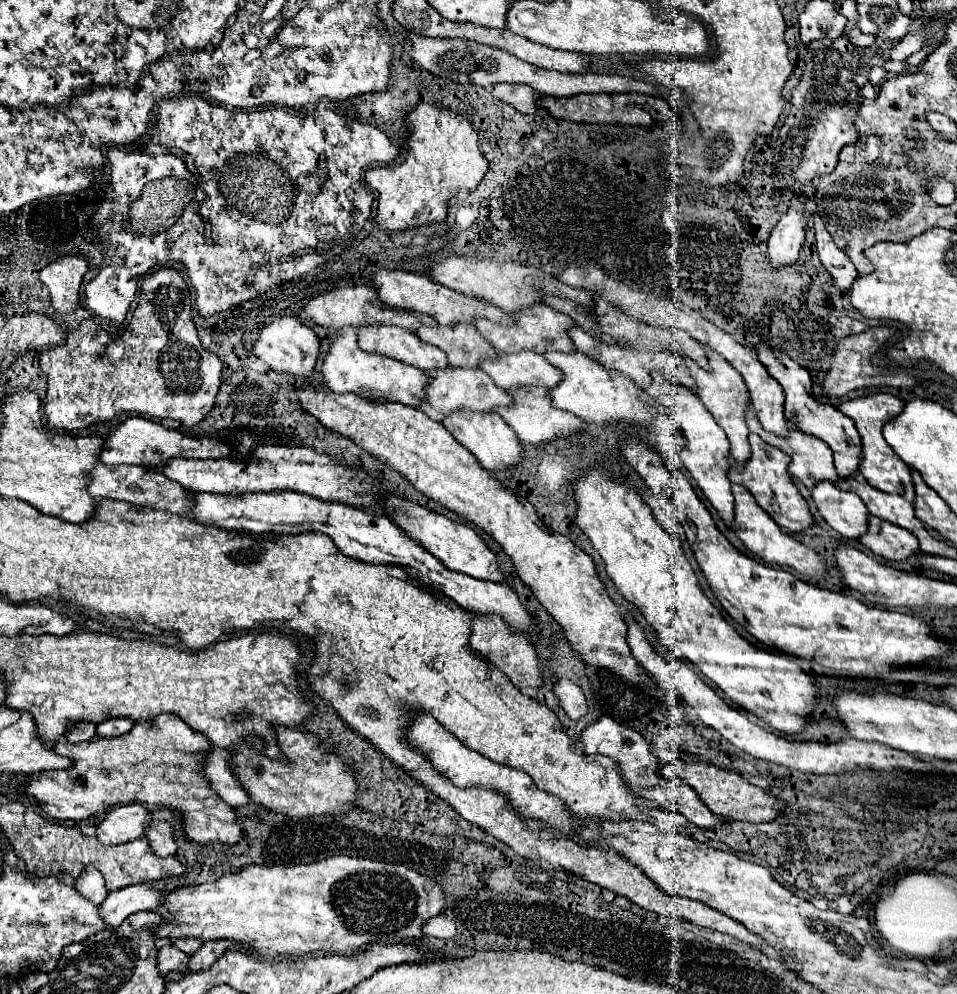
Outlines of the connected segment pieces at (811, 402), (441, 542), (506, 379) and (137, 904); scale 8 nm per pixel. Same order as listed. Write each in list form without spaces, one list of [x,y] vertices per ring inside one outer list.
[[[760,344],[758,346],[758,360],[768,368],[768,374],[784,388],[786,392],[786,404],[784,404],[784,414],[786,420],[796,426],[798,430],[820,438],[822,442],[828,444],[828,448],[832,448],[834,454],[834,466],[840,478],[850,478],[854,476],[854,472],[858,472],[860,462],[862,462],[862,440],[858,436],[858,430],[854,428],[854,422],[844,416],[838,408],[834,408],[832,404],[824,404],[814,400],[812,396],[812,382],[810,382],[810,372],[800,368],[794,360],[790,360],[784,352],[776,352],[772,348],[768,348],[768,344]]]
[[[386,494],[382,498],[386,500],[386,508],[390,508],[390,512],[384,512],[384,514],[390,516],[390,520],[394,520],[394,524],[398,524],[406,532],[406,536],[410,536],[412,540],[418,540],[418,544],[422,544],[446,568],[462,572],[462,574],[472,576],[472,578],[504,582],[504,576],[496,564],[496,556],[488,550],[484,540],[468,524],[452,522],[446,516],[440,516],[440,514],[436,514],[436,512],[416,504],[416,502],[410,502],[410,500],[392,496],[392,494]]]
[[[534,352],[498,354],[496,360],[486,360],[480,368],[506,392],[520,386],[542,386],[548,390],[562,382],[562,370]]]
[[[134,884],[122,890],[110,892],[106,900],[100,904],[102,920],[110,924],[110,928],[118,928],[130,914],[140,910],[154,910],[162,900],[162,892],[150,884]]]

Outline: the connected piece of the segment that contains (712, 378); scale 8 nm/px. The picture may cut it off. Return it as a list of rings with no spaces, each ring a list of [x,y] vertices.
[[[708,350],[706,354],[710,358],[710,368],[712,368],[710,372],[702,370],[696,362],[692,362],[686,356],[684,356],[684,362],[688,364],[690,374],[692,374],[692,378],[698,384],[698,396],[700,396],[700,400],[704,402],[704,406],[708,408],[708,412],[714,416],[714,420],[718,422],[718,426],[724,428],[724,432],[726,432],[726,436],[730,440],[730,446],[732,446],[730,448],[730,456],[732,456],[732,460],[736,462],[736,466],[744,466],[746,460],[750,458],[750,444],[748,444],[750,430],[746,428],[746,420],[744,420],[744,412],[746,412],[748,400],[750,400],[746,382],[742,380],[742,376],[722,356],[718,356],[718,352]]]

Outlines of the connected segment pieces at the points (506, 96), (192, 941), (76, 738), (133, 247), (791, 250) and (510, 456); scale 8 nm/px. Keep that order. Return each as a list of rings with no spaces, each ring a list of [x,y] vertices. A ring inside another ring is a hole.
[[[498,84],[492,88],[492,96],[500,102],[514,106],[522,114],[544,114],[544,110],[536,108],[534,90],[530,86],[514,86],[514,84]]]
[[[176,938],[172,944],[174,944],[178,950],[182,950],[184,954],[192,956],[192,954],[204,944],[204,940],[200,940],[200,938]]]
[[[78,722],[78,724],[74,724],[68,730],[66,740],[76,744],[76,742],[86,742],[86,740],[90,740],[94,736],[96,736],[96,724],[92,724],[92,722]]]
[[[194,94],[166,98],[166,100],[160,102],[160,110],[156,114],[152,140],[140,138],[140,140],[136,140],[136,144],[132,148],[110,148],[110,158],[108,158],[110,160],[110,172],[112,172],[110,174],[110,178],[112,178],[110,186],[114,190],[114,198],[102,202],[94,212],[94,226],[101,235],[98,236],[98,240],[102,236],[106,236],[106,240],[100,240],[100,246],[102,246],[102,252],[104,252],[103,267],[100,268],[98,275],[85,287],[87,309],[91,314],[102,316],[102,318],[106,318],[106,320],[110,320],[110,322],[120,326],[124,322],[126,314],[128,314],[128,308],[130,308],[134,296],[136,296],[138,278],[144,278],[154,266],[158,266],[158,256],[162,256],[162,248],[154,248],[154,236],[162,236],[162,232],[166,232],[166,256],[162,256],[162,266],[170,264],[170,267],[179,272],[183,270],[188,272],[192,286],[194,286],[197,294],[197,310],[202,318],[210,318],[214,314],[226,312],[226,310],[230,310],[230,308],[234,308],[238,304],[244,304],[244,302],[256,300],[256,298],[268,298],[268,302],[282,302],[282,304],[274,304],[274,308],[282,306],[282,310],[278,308],[278,316],[300,316],[302,306],[308,300],[312,300],[314,296],[318,296],[322,292],[332,292],[334,288],[338,288],[342,284],[366,282],[366,278],[364,278],[366,272],[358,266],[358,264],[362,264],[360,258],[352,256],[354,246],[358,244],[362,226],[370,218],[372,202],[374,202],[372,192],[368,192],[364,188],[364,172],[383,166],[382,164],[388,164],[396,156],[398,156],[398,148],[390,142],[390,138],[382,130],[378,130],[378,128],[374,128],[370,124],[362,124],[362,122],[348,122],[346,118],[342,118],[340,114],[336,114],[336,112],[332,112],[328,108],[320,108],[320,110],[312,110],[312,112],[296,112],[296,114],[288,112],[288,110],[282,110],[282,108],[268,108],[268,110],[248,112],[248,110],[238,110],[238,108],[230,110],[230,108],[224,108],[224,106],[214,106],[214,104],[210,104],[204,98],[194,96]],[[184,154],[194,158],[194,164],[196,164],[198,172],[190,172],[188,170]],[[218,192],[222,192],[222,196],[226,196],[228,204],[226,202],[218,202]]]
[[[794,196],[788,212],[780,218],[766,244],[768,244],[768,262],[772,268],[786,268],[796,264],[804,244],[802,196]]]
[[[454,412],[450,416],[444,418],[442,422],[446,426],[446,430],[464,446],[468,448],[476,460],[480,462],[480,466],[488,472],[496,472],[496,470],[506,470],[506,468],[514,468],[520,464],[522,460],[522,444],[516,436],[516,432],[496,414],[478,414],[478,412]]]

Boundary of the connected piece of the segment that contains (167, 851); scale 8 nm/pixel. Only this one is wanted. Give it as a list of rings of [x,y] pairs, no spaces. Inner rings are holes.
[[[162,808],[160,810],[160,818],[154,822],[154,812],[150,812],[152,822],[148,824],[148,828],[144,830],[144,836],[150,842],[150,848],[156,852],[156,856],[172,856],[176,854],[176,840],[174,840],[174,822],[176,816],[172,810]]]

